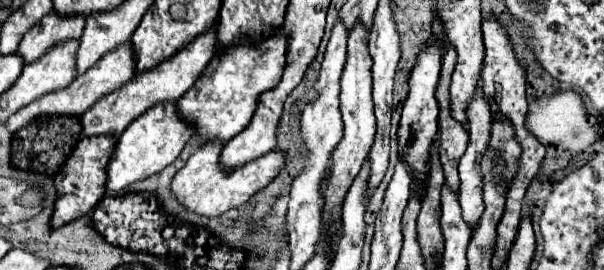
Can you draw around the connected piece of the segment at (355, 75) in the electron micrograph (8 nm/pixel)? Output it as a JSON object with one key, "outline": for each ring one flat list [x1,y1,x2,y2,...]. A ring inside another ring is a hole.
{"outline":[[357,21,355,27,349,33,349,47,347,47,347,63,341,75,341,113,345,123,345,135,341,139,341,145,337,145,333,153,333,165,331,165,331,177,329,185,325,187,325,209,323,209,323,229,329,219,337,219,341,215,341,205,345,199,345,193,349,191,349,185,353,183,355,175,361,169,361,163,365,155,369,155,369,149,373,145,375,135,375,115,373,115,373,95,371,95,371,67,373,59,369,57,367,47,369,29]]}

